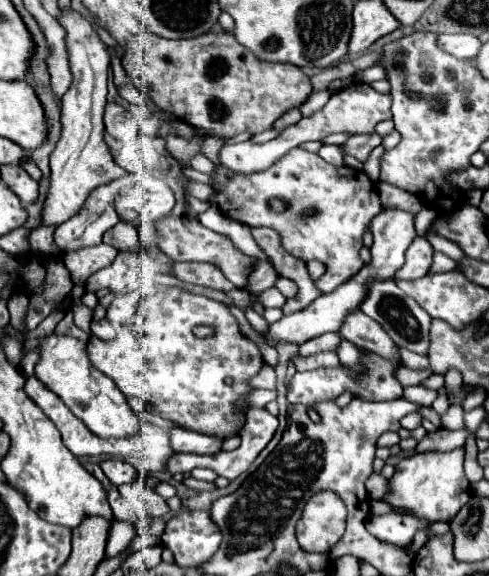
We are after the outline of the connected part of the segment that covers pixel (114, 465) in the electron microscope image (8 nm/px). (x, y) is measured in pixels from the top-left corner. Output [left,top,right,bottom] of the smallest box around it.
[101,460,139,484]

